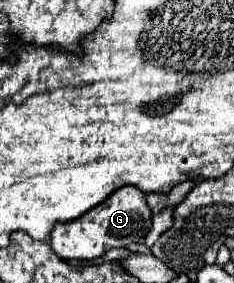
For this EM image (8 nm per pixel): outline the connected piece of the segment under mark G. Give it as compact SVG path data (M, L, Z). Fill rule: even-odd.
M127 185L117 189L103 205L93 207L81 219L57 223L57 227L51 231L51 247L61 259L97 259L105 255L109 249L115 247L127 247L135 241L143 241L147 231L151 229L151 209L147 207L145 193L141 193L137 187Z

